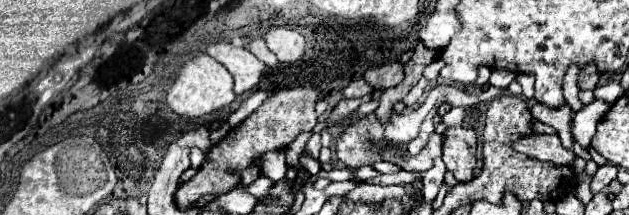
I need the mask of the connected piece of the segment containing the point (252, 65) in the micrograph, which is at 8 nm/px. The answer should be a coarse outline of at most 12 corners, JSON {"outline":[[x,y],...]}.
{"outline":[[227,41],[207,55],[233,75],[237,95],[255,87],[267,69],[245,47]]}

